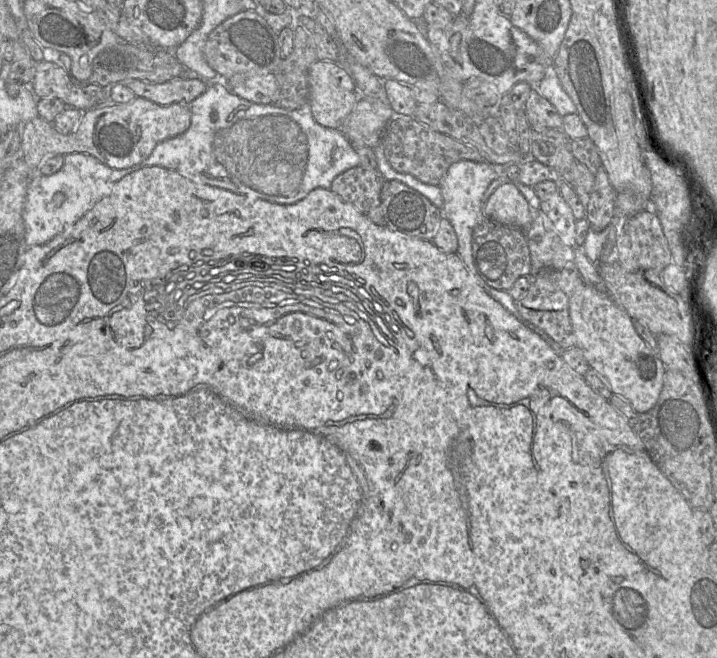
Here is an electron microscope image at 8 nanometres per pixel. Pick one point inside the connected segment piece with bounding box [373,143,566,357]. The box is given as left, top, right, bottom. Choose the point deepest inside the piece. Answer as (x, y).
(460, 196)

